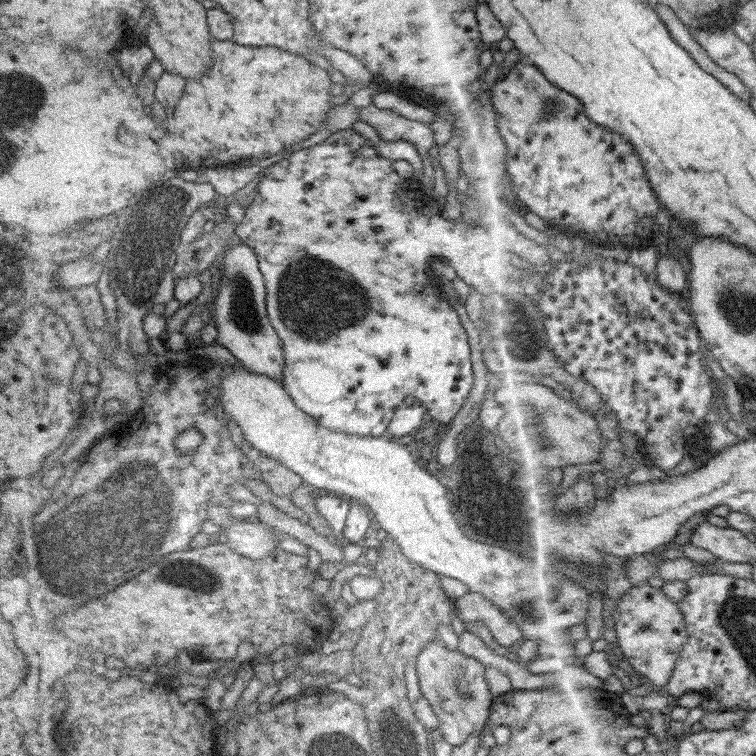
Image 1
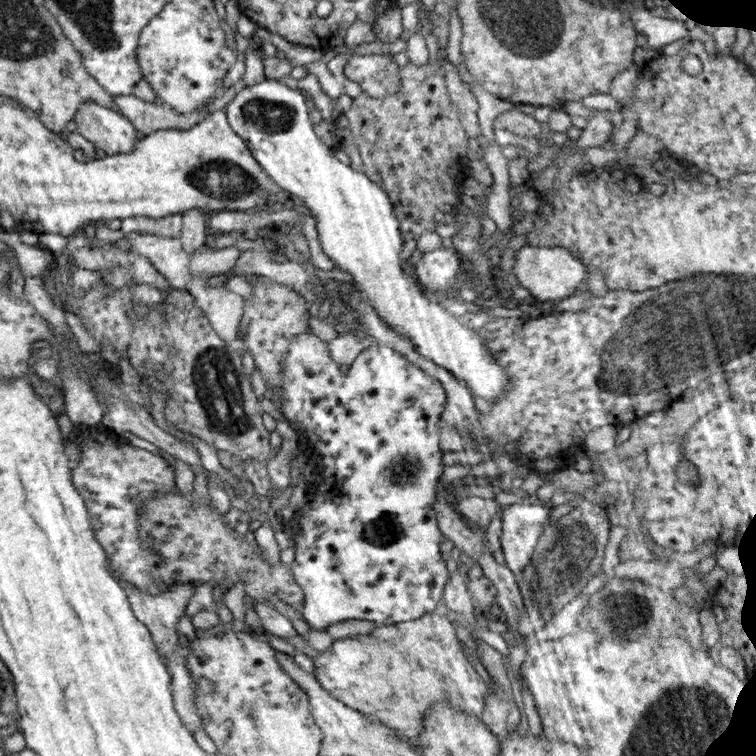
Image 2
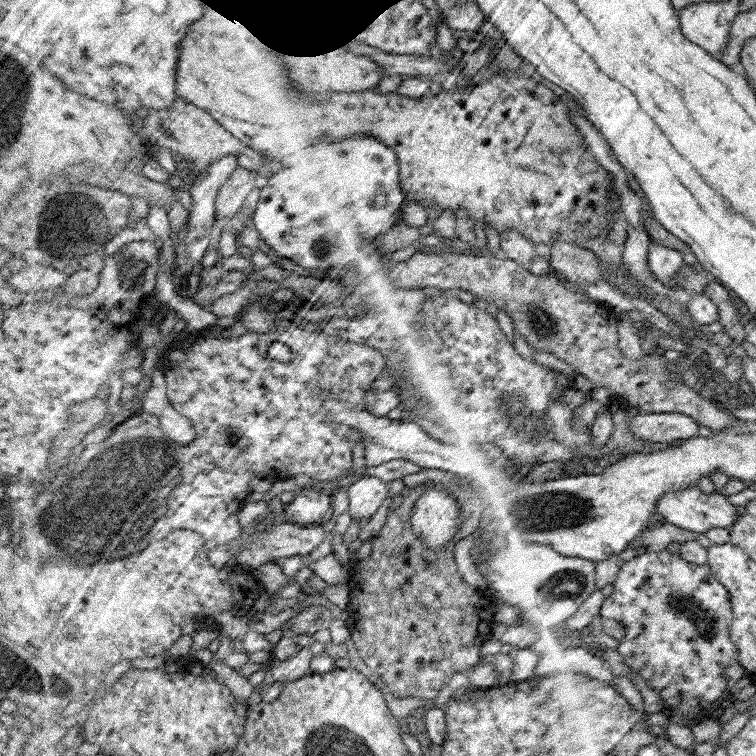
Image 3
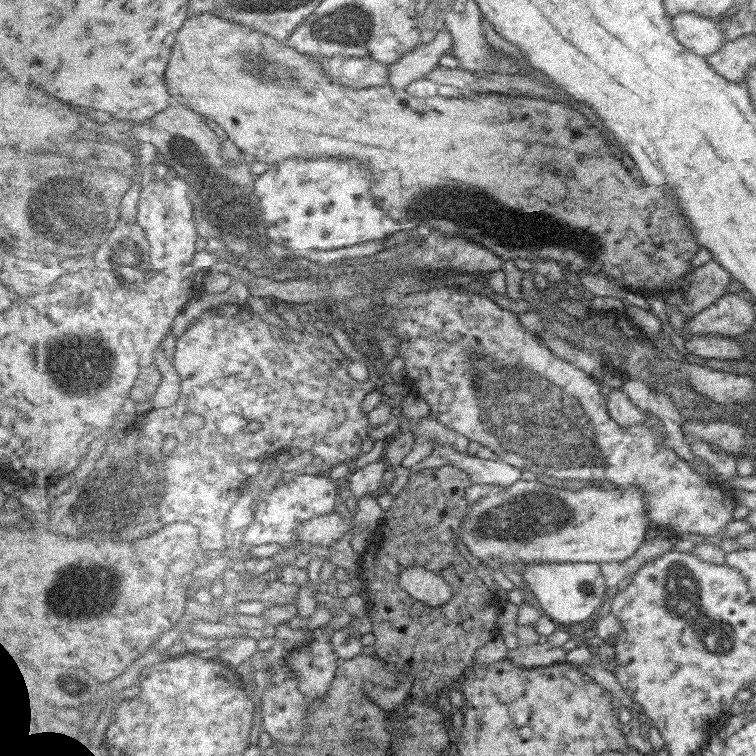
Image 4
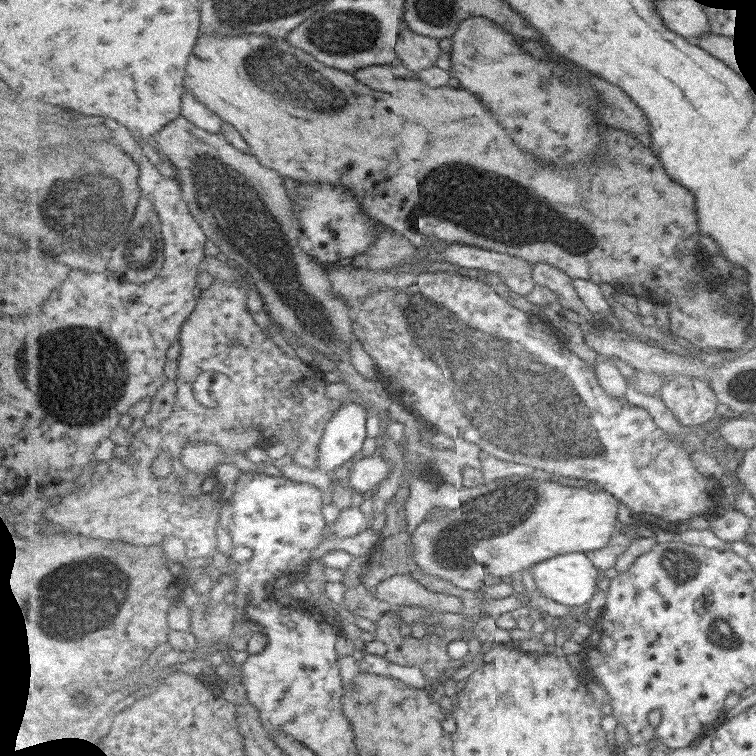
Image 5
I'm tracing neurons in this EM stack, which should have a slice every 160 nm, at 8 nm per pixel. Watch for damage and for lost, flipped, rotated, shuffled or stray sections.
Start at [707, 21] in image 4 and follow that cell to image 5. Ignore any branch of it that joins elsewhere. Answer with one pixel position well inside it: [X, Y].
[684, 15]

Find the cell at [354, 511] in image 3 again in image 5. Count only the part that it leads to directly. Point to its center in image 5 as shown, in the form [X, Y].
[368, 474]

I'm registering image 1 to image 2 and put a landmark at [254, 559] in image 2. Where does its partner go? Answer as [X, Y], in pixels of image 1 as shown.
[451, 173]

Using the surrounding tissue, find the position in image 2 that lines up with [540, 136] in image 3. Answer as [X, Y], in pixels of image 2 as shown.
[149, 545]

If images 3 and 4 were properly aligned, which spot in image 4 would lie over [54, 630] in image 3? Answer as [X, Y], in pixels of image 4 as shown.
[54, 626]

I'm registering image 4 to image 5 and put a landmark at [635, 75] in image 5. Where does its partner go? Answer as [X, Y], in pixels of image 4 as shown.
[626, 85]

